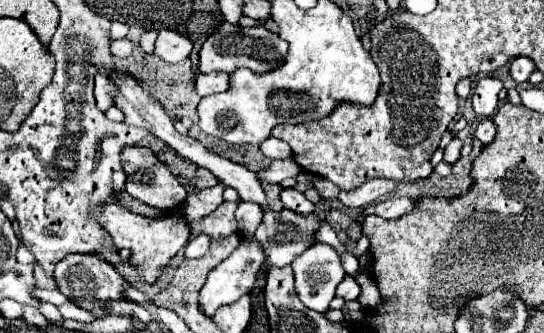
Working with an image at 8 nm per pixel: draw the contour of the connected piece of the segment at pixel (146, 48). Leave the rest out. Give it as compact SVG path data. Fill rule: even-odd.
M155 30L143 32L139 46L141 46L141 50L143 50L145 54L153 54L153 50L155 50L155 38L157 38L157 32L155 32Z

